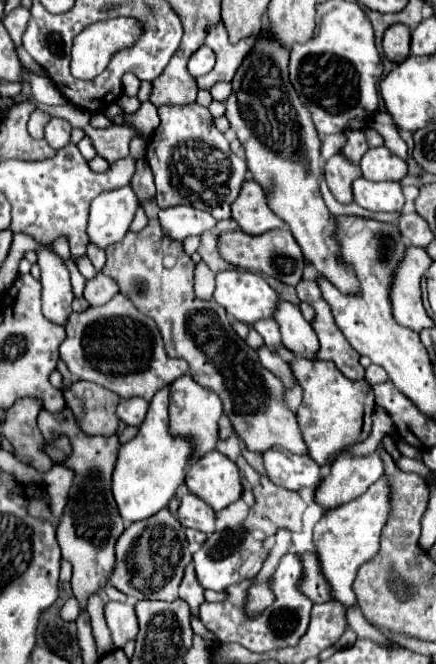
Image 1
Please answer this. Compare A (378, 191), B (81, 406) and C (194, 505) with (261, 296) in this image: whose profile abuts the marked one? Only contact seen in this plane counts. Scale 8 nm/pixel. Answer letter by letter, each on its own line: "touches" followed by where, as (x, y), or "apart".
A: apart
B: apart
C: apart

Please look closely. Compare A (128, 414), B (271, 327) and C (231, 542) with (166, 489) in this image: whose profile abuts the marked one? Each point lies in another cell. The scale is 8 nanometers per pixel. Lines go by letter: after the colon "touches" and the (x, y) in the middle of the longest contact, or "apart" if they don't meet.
A: touches (145, 415)
B: apart
C: apart

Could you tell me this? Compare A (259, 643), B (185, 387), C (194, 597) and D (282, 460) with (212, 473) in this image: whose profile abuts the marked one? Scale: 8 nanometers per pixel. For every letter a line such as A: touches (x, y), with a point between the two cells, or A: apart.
A: apart
B: touches (203, 455)
C: apart
D: apart

